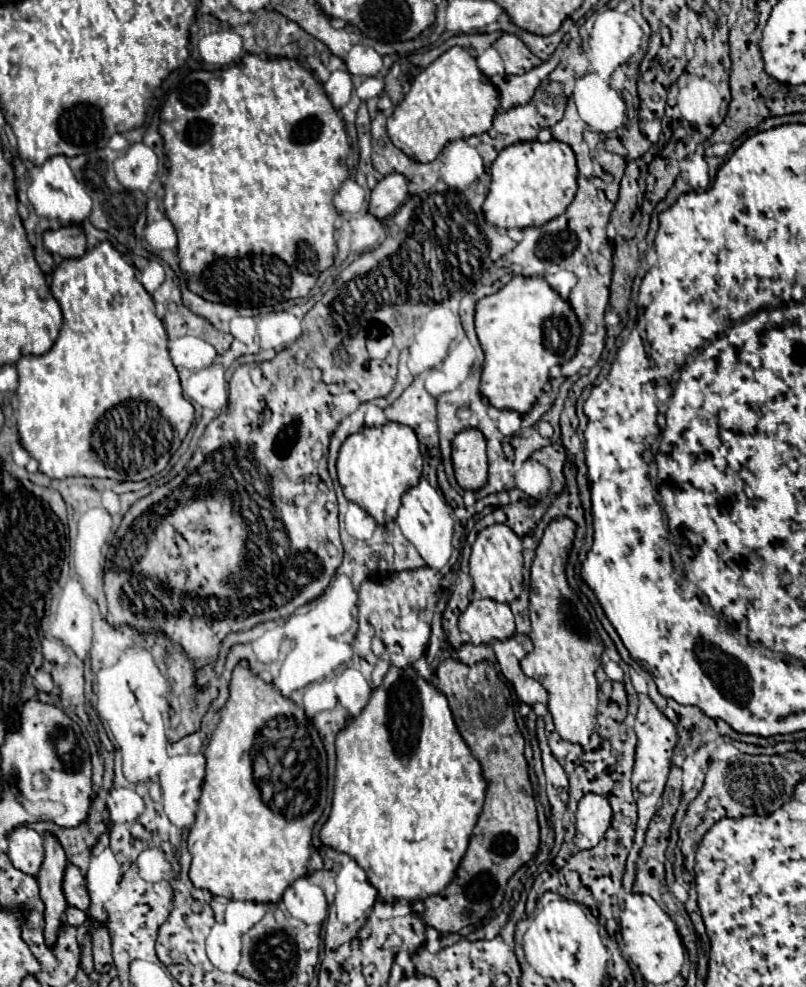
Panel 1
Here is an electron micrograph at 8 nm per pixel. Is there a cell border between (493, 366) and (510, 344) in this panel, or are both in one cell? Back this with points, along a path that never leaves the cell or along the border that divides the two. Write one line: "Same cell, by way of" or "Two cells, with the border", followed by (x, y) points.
Same cell, by way of (497, 355)

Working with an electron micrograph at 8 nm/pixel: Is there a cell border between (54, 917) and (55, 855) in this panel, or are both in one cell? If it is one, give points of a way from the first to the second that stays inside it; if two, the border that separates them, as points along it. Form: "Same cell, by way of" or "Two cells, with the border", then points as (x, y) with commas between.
Same cell, by way of (54, 886)

